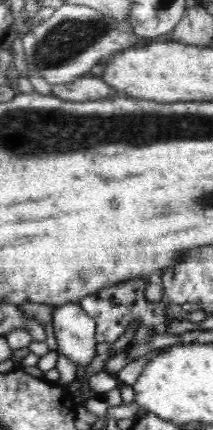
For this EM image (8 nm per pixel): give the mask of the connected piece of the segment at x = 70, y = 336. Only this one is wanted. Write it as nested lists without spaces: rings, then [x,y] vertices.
[[[69,303],[55,306],[52,325],[58,343],[57,351],[77,366],[87,367],[97,355],[95,320],[79,303]]]

